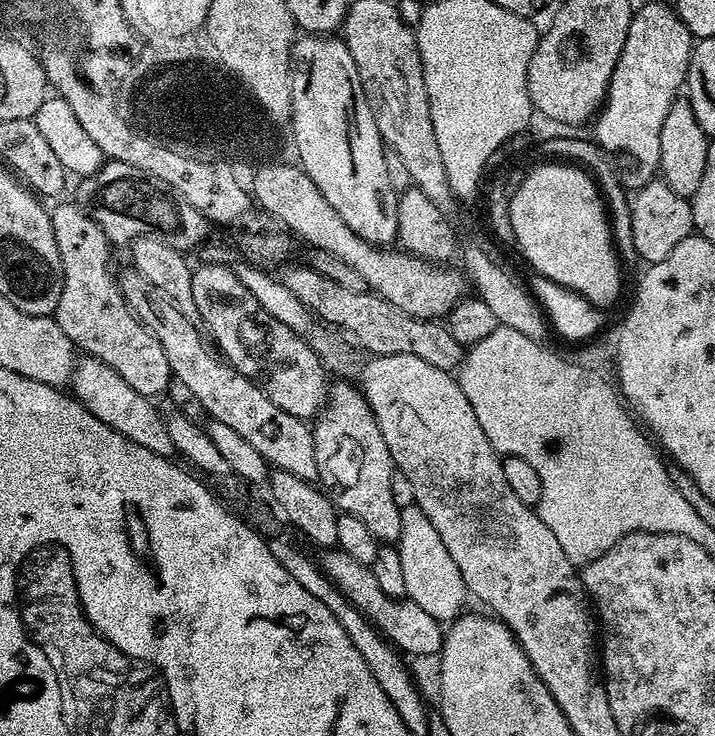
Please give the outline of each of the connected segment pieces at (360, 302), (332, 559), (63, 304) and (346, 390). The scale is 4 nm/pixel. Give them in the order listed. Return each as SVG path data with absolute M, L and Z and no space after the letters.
M290 262L281 268L276 277L286 290L291 291L323 323L348 330L371 355L414 354L416 358L425 359L430 366L447 372L455 371L463 360L465 349L454 341L447 325L435 320L414 319L371 291L345 290L309 265L294 266Z
M328 550L323 553L322 567L327 572L345 598L370 621L377 632L383 636L393 648L405 657L435 657L444 647L445 629L441 621L430 618L422 606L407 598L397 598L386 594L382 586L378 586L378 578L374 578L371 567L350 558L350 554L339 550Z
M79 203L60 204L51 209L50 215L54 242L58 242L62 258L62 298L58 298L54 313L62 334L81 353L106 362L110 370L118 370L138 394L163 397L174 379L170 362L158 338L141 324L122 294L117 273L112 273L112 241Z
M333 383L329 387L326 403L315 417L312 428L319 483L325 489L333 488L330 492L332 503L343 515L359 518L377 542L399 541L401 508L394 502L394 494L390 491L390 482L397 471L386 438L382 438L378 418L374 418L359 387L355 383L338 383L342 384Z

